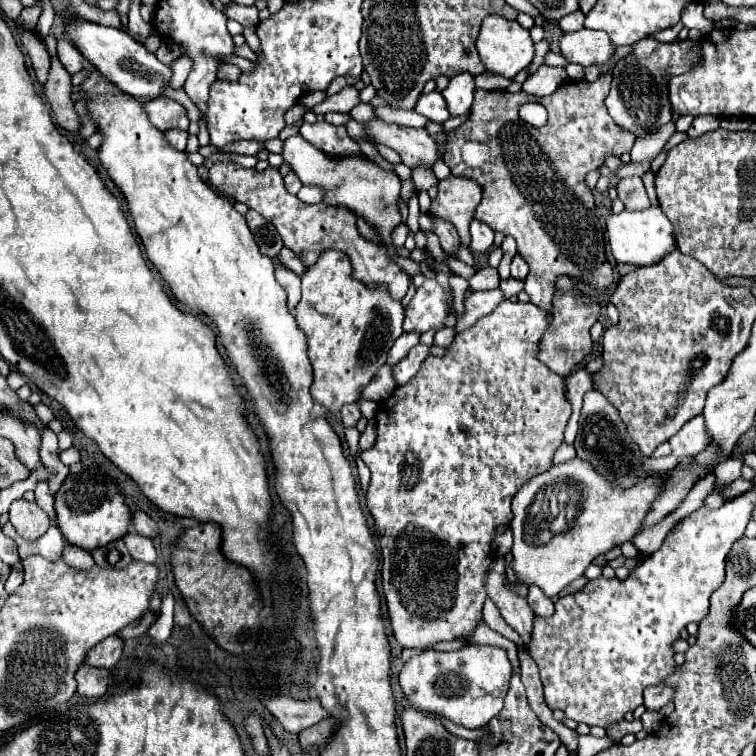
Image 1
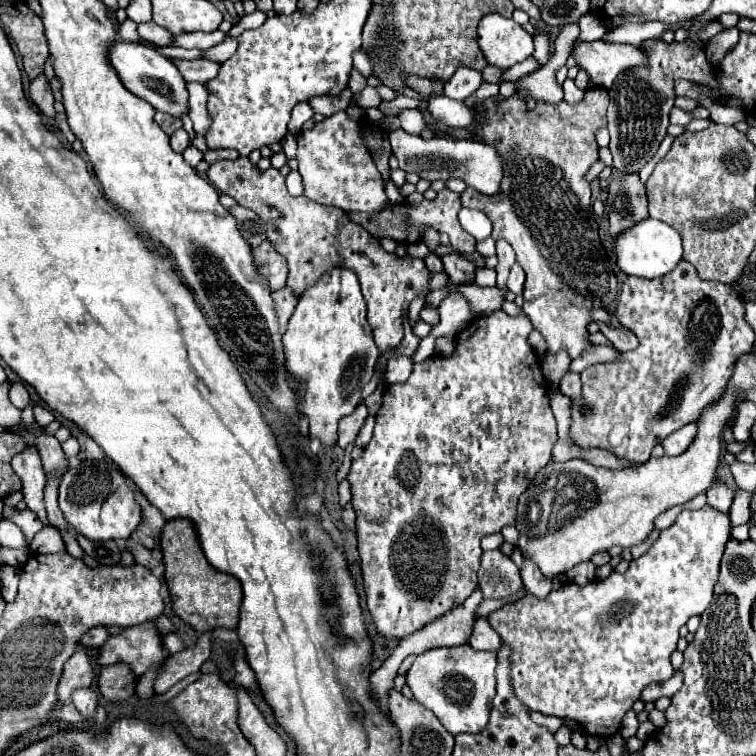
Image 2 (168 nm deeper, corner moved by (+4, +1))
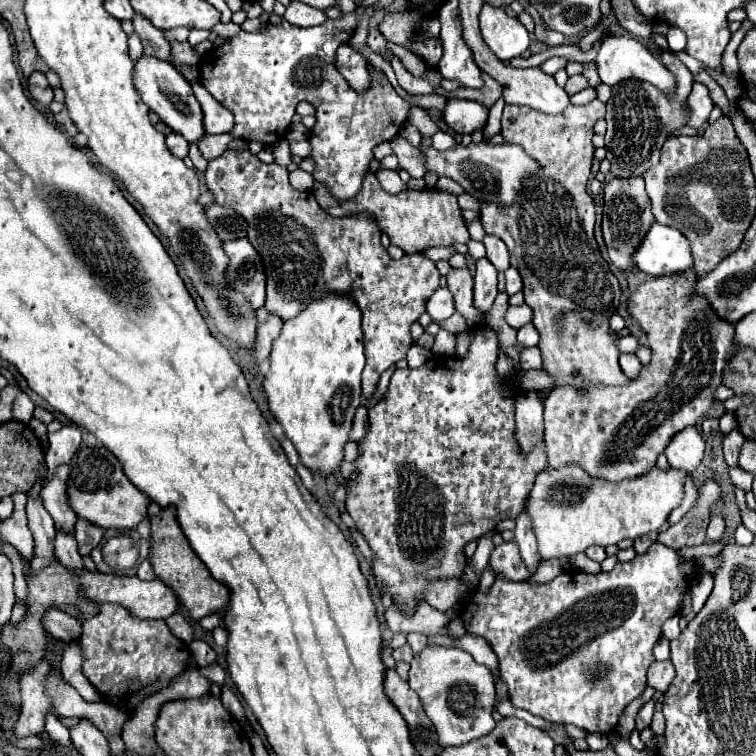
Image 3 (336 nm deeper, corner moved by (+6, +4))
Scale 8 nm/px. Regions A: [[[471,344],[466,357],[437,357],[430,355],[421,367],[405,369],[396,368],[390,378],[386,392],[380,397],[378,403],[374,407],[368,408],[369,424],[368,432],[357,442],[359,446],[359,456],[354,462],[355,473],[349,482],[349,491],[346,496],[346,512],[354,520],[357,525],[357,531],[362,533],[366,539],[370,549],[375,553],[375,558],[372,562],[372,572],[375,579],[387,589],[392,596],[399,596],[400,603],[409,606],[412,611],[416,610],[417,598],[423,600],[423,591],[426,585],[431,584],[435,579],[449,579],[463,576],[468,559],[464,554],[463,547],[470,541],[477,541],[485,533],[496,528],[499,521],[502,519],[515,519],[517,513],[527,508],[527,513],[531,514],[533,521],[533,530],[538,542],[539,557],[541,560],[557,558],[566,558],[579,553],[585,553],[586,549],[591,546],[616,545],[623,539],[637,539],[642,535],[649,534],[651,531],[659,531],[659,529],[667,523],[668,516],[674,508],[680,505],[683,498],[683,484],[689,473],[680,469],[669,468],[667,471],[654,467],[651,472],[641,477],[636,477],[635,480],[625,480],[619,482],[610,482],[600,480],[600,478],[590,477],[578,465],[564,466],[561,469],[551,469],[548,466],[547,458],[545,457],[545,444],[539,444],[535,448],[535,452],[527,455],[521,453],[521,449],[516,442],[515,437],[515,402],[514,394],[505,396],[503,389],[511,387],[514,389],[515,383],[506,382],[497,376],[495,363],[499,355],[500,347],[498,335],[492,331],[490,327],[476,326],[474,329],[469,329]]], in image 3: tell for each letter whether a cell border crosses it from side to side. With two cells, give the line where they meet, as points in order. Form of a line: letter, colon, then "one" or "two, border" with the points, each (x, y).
A: two, border (547, 467), (535, 477), (524, 504), (526, 506)

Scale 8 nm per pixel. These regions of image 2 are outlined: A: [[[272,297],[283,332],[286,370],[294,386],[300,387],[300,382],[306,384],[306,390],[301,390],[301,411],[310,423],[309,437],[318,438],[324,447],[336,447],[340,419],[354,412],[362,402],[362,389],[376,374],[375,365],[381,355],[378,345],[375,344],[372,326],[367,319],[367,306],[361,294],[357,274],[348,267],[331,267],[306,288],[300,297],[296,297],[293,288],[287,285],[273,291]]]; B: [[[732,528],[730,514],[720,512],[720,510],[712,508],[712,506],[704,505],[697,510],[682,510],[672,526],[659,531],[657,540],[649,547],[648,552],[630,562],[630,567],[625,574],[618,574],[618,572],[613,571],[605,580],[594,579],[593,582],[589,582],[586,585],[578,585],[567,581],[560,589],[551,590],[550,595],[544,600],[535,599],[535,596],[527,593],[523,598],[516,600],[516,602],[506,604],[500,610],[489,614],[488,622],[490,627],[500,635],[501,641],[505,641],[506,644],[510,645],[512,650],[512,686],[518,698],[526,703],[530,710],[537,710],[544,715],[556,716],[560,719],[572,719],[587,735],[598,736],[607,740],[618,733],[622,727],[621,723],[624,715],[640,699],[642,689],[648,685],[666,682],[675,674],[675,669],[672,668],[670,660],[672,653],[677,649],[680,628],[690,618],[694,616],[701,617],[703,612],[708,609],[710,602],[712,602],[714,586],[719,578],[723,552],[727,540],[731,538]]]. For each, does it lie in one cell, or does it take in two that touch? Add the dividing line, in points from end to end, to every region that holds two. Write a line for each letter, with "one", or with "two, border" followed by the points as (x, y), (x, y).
A: two, border (298, 297), (291, 316), (287, 321), (285, 333)
B: one

